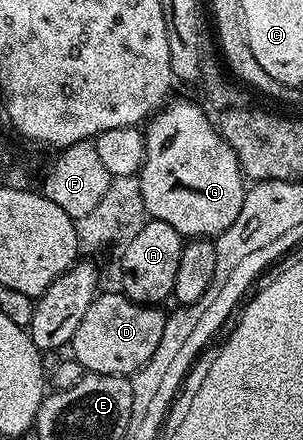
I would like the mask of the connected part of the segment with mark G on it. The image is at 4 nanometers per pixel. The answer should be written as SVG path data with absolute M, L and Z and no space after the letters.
M175 99L164 106L163 110L156 115L152 115L145 127L145 157L143 158L143 168L139 170L138 178L140 183L141 197L144 199L144 209L150 218L157 221L165 221L165 225L173 225L173 229L177 229L177 233L186 237L188 240L193 239L211 239L222 235L225 229L229 229L229 225L233 225L233 221L237 221L237 213L241 213L241 205L243 204L243 196L245 194L245 176L237 161L237 153L233 153L233 149L227 144L227 140L223 138L220 128L211 124L211 119L194 103L191 99Z

